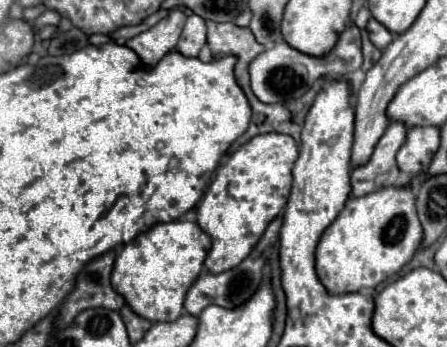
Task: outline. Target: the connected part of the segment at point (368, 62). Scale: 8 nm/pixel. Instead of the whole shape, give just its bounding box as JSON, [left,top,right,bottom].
[362,35,380,71]

